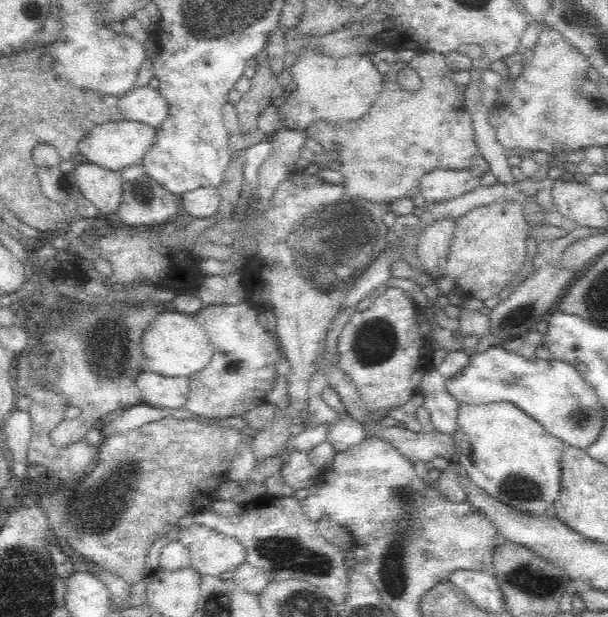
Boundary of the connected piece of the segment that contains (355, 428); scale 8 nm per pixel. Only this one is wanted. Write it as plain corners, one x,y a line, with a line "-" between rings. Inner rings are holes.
339,415
337,421
330,426
326,441
339,453
362,443
365,432
364,425
353,416

